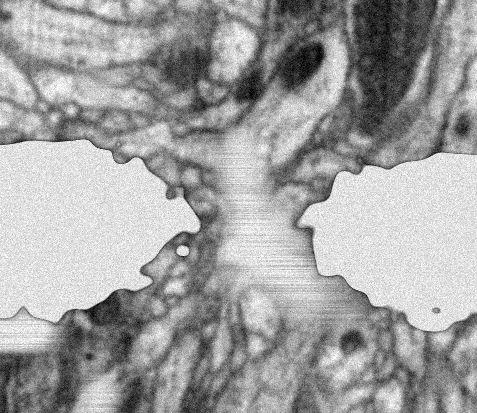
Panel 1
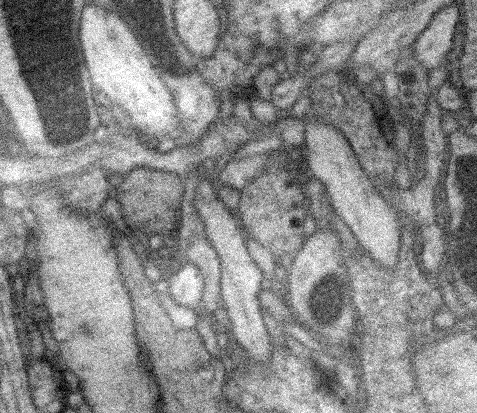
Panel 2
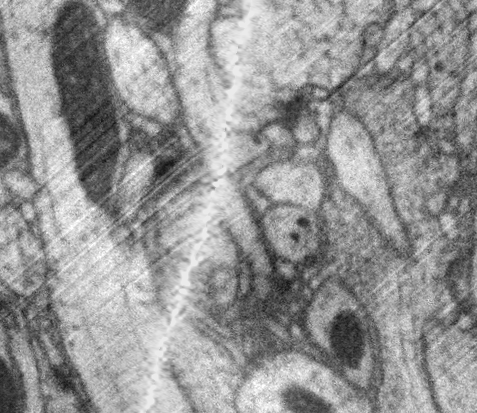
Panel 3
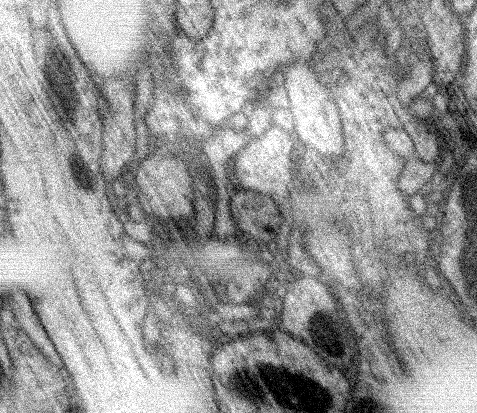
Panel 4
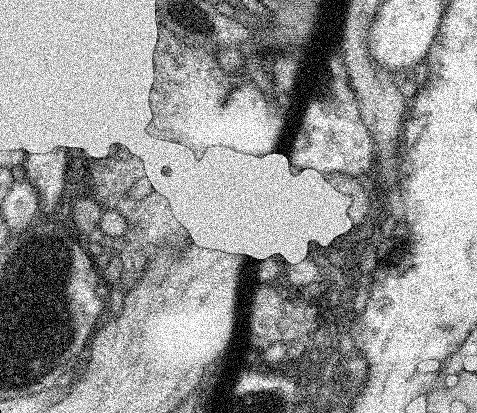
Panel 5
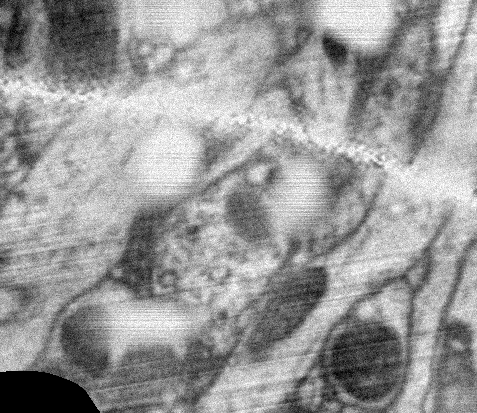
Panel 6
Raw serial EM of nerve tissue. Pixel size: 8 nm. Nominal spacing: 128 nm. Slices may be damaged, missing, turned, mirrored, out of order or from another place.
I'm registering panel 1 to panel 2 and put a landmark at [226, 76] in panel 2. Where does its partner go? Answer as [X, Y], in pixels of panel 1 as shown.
[205, 93]

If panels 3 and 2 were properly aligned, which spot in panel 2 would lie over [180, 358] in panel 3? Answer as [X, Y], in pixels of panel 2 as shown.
[160, 345]

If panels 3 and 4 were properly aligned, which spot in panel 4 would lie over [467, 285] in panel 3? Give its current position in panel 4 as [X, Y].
[441, 262]

